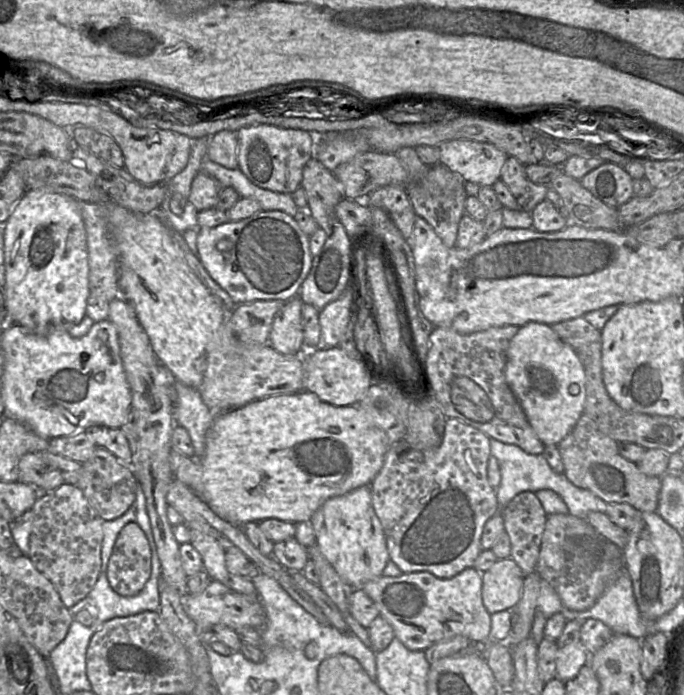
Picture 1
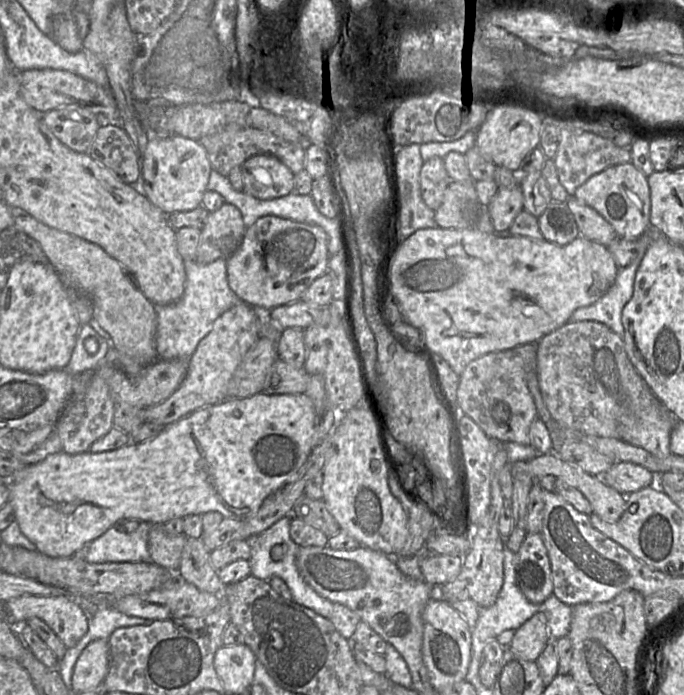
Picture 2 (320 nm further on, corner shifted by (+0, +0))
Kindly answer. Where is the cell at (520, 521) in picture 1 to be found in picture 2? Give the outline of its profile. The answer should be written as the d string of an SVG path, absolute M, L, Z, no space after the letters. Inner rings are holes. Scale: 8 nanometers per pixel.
M540 533L527 534L515 555L517 585L525 598L534 604L553 594L551 564Z

